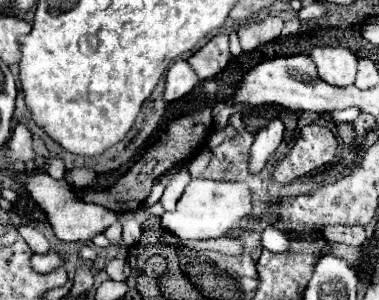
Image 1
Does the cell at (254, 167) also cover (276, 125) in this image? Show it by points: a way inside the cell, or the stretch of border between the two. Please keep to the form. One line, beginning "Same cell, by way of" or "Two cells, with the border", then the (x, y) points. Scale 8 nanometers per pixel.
Same cell, by way of (264, 146)

